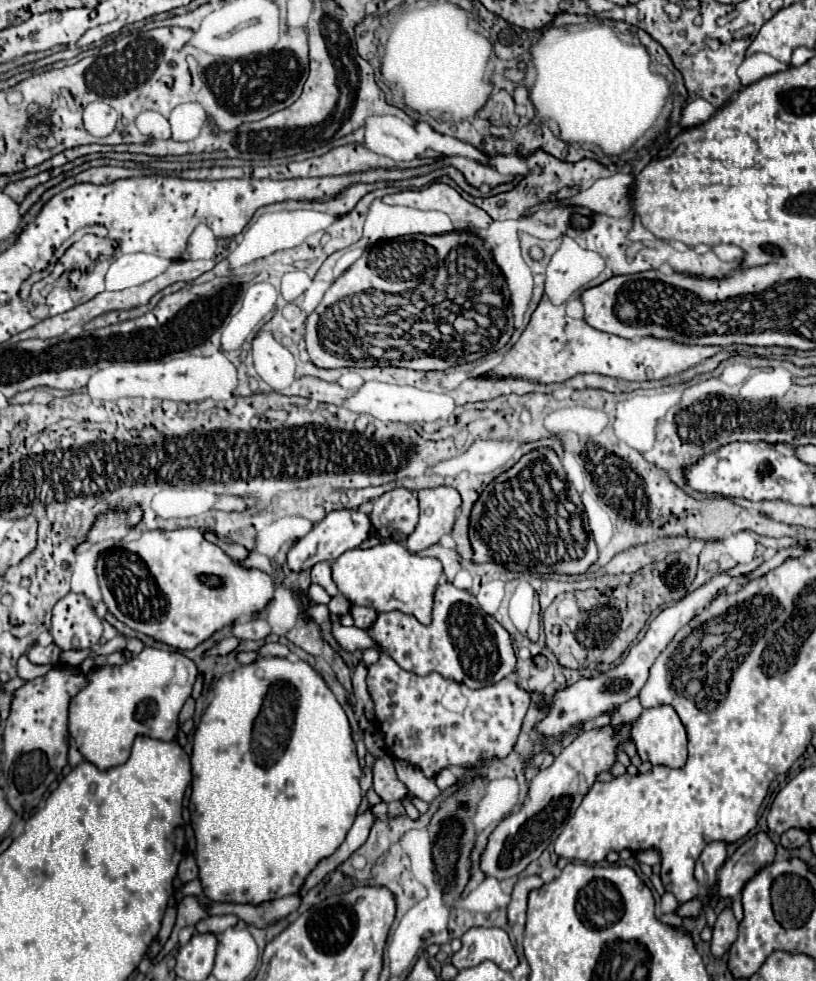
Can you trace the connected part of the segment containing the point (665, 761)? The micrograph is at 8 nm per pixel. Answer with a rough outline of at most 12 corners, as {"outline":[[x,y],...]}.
{"outline":[[668,705],[632,727],[642,761],[684,767],[686,731]]}

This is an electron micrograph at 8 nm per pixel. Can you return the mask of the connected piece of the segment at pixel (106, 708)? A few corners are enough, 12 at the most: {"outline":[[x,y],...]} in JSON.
{"outline":[[146,647],[102,665],[70,701],[90,763],[136,735],[174,741],[196,663]]}

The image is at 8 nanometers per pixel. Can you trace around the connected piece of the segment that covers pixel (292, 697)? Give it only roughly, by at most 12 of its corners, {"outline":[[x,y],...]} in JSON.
{"outline":[[302,659],[222,675],[188,809],[204,895],[294,895],[356,819]]}

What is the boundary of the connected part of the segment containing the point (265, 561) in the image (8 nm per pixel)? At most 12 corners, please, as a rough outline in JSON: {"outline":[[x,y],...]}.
{"outline":[[256,549],[246,559],[234,561],[242,569],[274,575],[276,585],[282,583],[282,571],[276,571],[270,557],[260,555]]}

